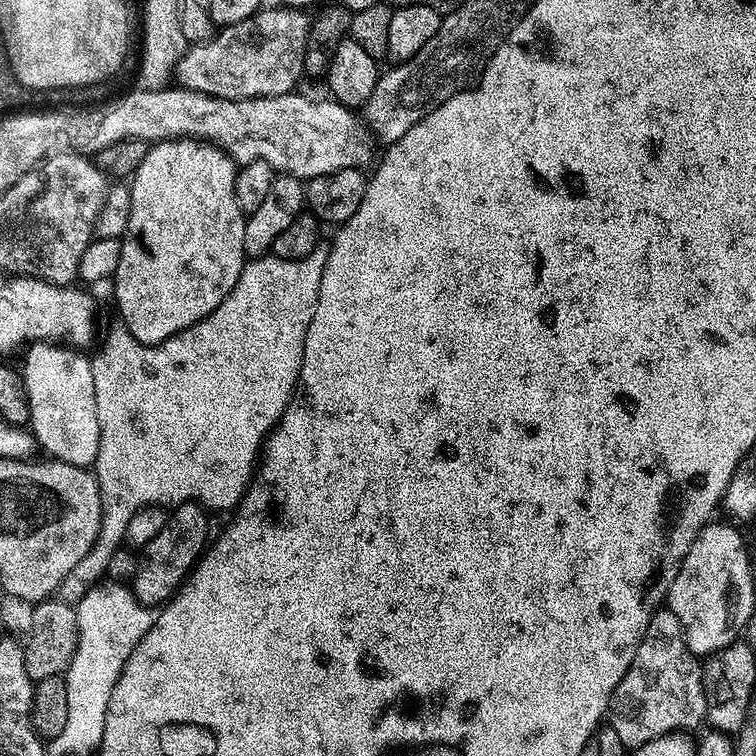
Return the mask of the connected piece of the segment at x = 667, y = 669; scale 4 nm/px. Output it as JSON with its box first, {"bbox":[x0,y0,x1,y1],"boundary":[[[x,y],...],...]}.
{"bbox":[606,606,707,750],"boundary":[[[661,606],[650,618],[650,626],[646,626],[646,634],[634,654],[634,662],[630,662],[622,682],[618,682],[614,690],[606,713],[607,723],[614,730],[618,730],[618,738],[622,738],[622,742],[631,750],[654,738],[662,738],[668,732],[691,733],[691,728],[699,729],[699,724],[705,723],[707,714],[704,668],[686,644],[682,622],[678,622],[678,618],[669,608]]]}

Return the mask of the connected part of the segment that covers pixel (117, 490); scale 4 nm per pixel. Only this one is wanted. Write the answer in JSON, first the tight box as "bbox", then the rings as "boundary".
{"bbox":[59,242,329,606],"boundary":[[[318,242],[306,258],[297,260],[283,260],[271,254],[257,256],[245,263],[242,274],[238,274],[238,282],[218,302],[218,306],[206,318],[194,322],[186,330],[174,334],[166,342],[161,344],[143,344],[138,342],[130,334],[130,330],[123,324],[116,322],[104,336],[100,345],[95,345],[96,353],[91,353],[92,373],[94,374],[94,402],[98,406],[98,430],[100,431],[100,449],[96,455],[94,471],[96,481],[100,483],[100,497],[102,498],[102,522],[100,523],[100,537],[94,542],[90,554],[70,570],[70,574],[60,583],[59,599],[67,604],[75,606],[82,597],[96,584],[105,579],[110,554],[114,554],[116,548],[121,547],[126,540],[126,526],[130,526],[130,518],[138,514],[140,508],[147,504],[159,504],[161,506],[175,506],[195,502],[203,504],[205,509],[232,508],[243,501],[248,493],[248,486],[252,483],[258,472],[258,461],[262,456],[262,449],[266,441],[272,435],[274,429],[284,418],[284,411],[296,391],[296,385],[300,383],[300,371],[302,370],[302,358],[304,357],[304,343],[306,342],[306,330],[310,326],[310,318],[314,318],[314,310],[318,306],[318,294],[322,286],[322,270],[326,270],[326,258],[328,257],[329,245]]]}

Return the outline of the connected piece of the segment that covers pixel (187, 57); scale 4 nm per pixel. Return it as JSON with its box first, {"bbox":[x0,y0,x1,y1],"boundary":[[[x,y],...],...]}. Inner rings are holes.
{"bbox":[175,6,310,100],"boundary":[[[264,6],[236,25],[221,27],[212,39],[191,45],[177,61],[175,83],[227,100],[289,95],[304,76],[304,51],[310,27],[307,14],[299,8]]]}

